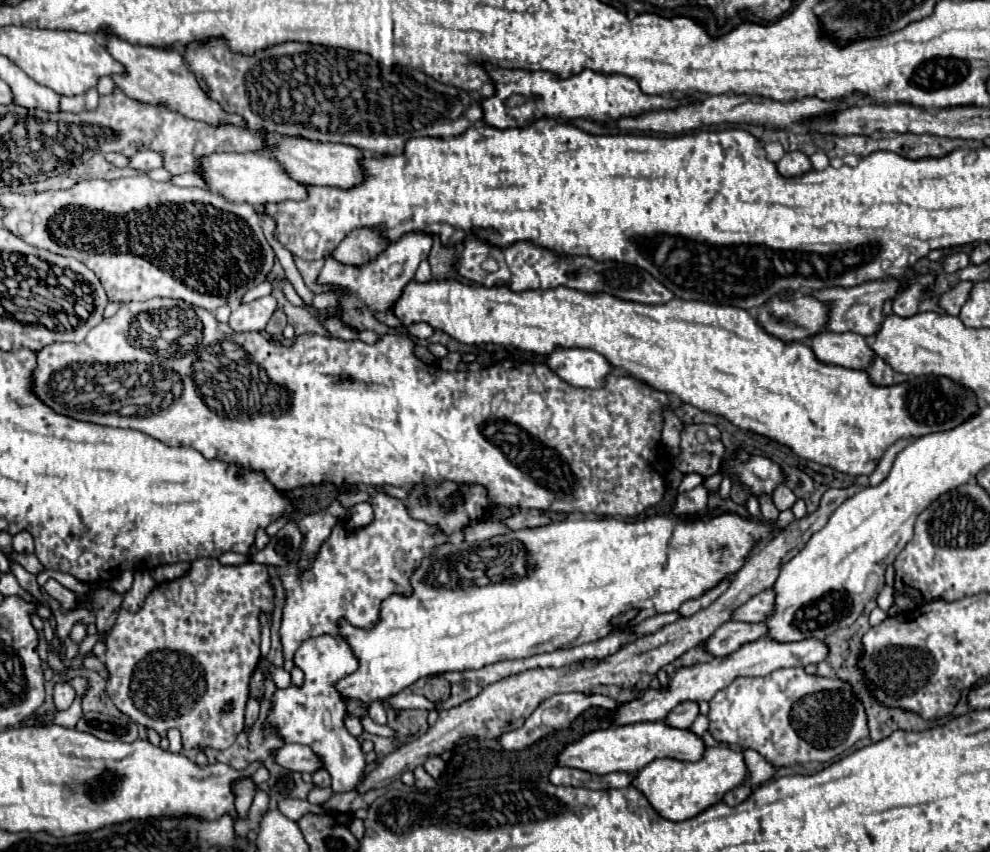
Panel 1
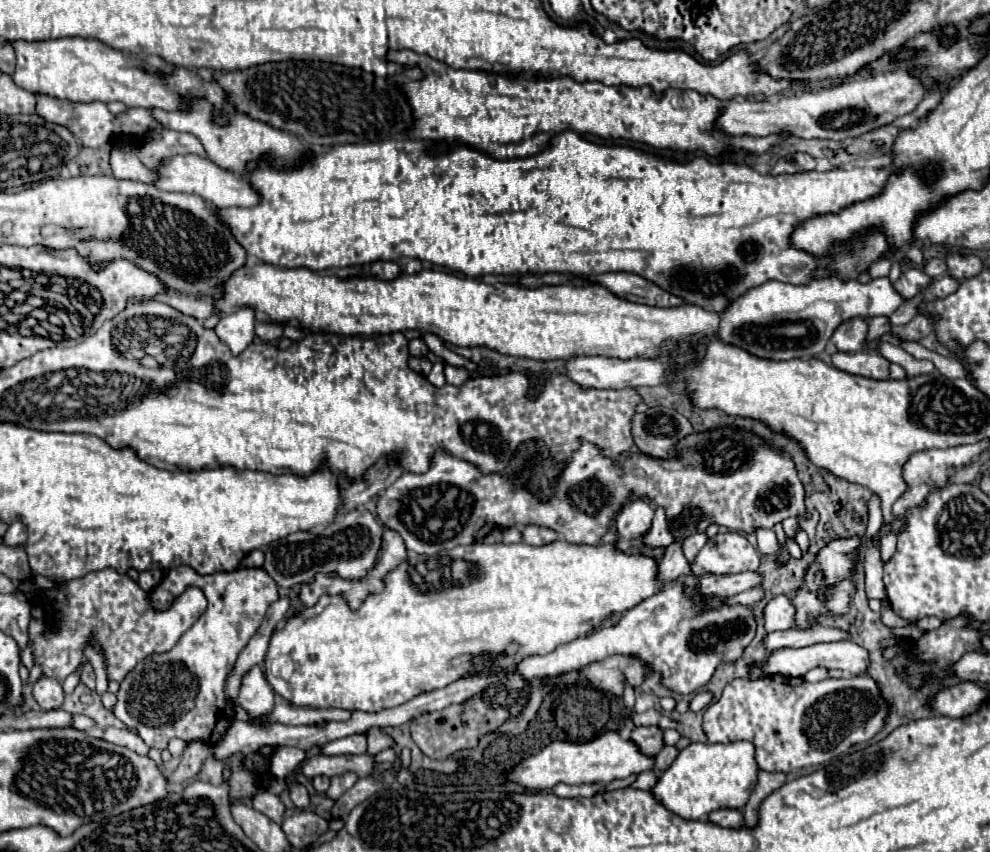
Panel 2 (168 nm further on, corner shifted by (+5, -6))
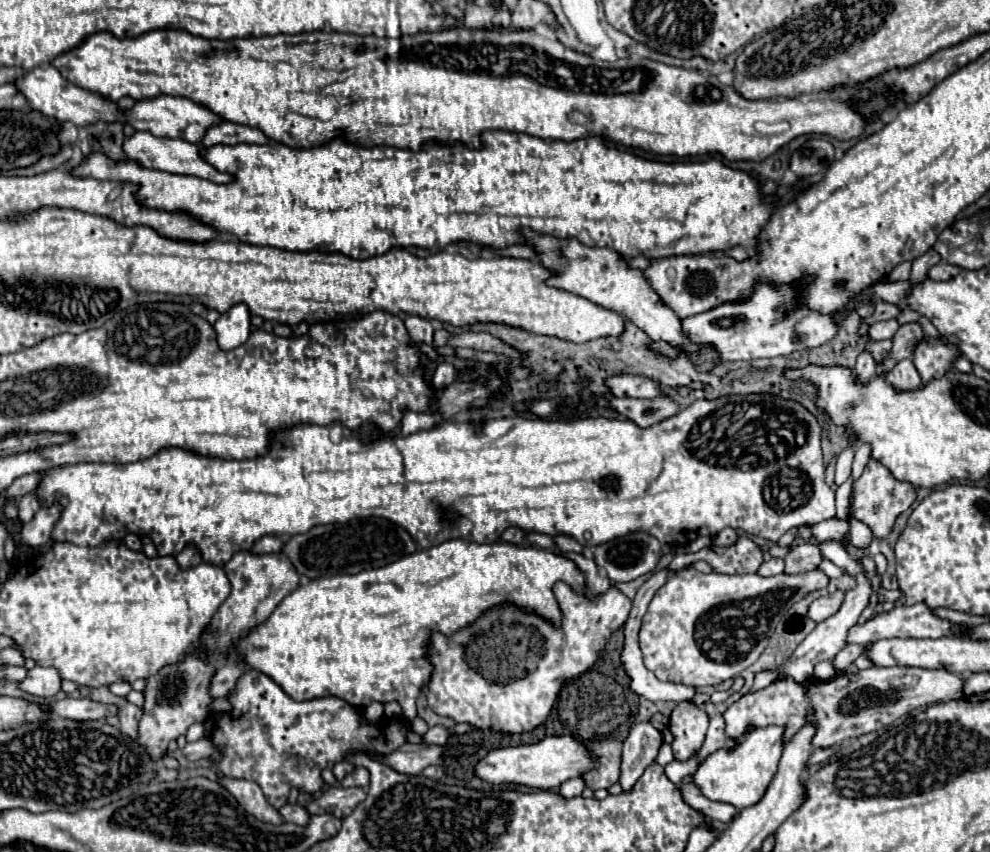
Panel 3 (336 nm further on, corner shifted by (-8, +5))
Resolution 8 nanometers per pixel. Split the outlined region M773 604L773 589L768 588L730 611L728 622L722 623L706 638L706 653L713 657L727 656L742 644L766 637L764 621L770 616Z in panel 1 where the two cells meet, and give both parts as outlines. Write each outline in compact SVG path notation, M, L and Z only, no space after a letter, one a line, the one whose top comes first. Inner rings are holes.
M773 589L762 590L759 594L753 595L748 602L730 611L730 620L748 623L764 622L770 616L773 604Z
M728 620L717 627L713 634L706 638L706 653L713 657L723 657L739 649L742 644L754 642L766 637L764 622L748 623Z

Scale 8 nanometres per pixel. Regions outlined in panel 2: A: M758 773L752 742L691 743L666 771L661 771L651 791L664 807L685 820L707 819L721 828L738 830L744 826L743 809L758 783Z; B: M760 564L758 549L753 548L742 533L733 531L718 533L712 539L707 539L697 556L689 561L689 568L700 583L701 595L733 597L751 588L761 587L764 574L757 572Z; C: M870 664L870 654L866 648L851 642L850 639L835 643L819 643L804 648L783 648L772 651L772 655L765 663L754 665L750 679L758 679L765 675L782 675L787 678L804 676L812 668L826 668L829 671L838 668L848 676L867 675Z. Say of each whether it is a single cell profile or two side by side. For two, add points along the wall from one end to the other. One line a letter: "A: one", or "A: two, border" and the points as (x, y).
A: two, border (742, 811), (732, 808), (719, 808), (714, 809), (707, 818)
B: two, border (756, 571), (747, 570), (720, 575), (705, 574), (702, 577), (697, 577)
C: one

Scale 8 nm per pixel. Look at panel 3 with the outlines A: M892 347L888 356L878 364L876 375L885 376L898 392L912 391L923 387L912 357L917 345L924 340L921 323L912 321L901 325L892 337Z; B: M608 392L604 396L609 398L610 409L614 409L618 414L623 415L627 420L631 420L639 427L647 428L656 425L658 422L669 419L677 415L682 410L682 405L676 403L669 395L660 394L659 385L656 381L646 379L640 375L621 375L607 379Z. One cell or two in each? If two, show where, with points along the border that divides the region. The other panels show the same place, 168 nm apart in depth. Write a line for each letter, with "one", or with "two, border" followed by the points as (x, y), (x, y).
A: two, border (911, 358), (905, 357), (899, 360), (884, 375)
B: two, border (608, 391), (616, 397), (652, 398), (659, 395)

